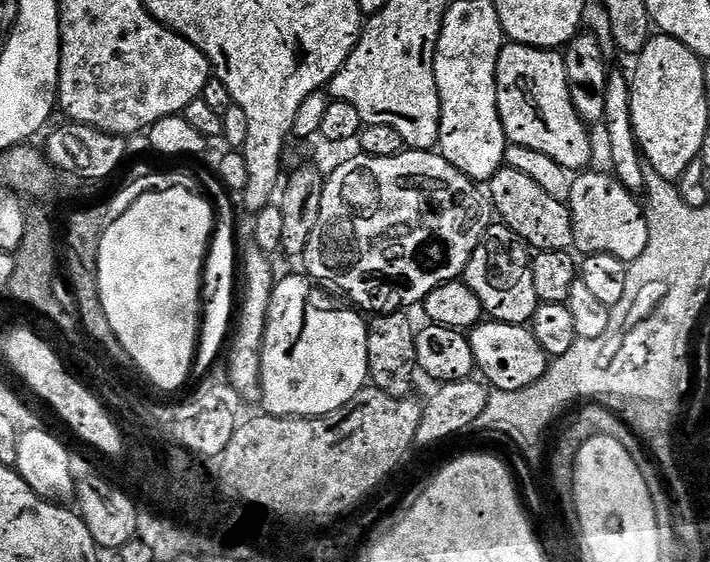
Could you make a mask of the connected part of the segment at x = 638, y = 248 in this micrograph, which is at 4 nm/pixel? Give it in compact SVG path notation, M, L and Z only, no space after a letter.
M581 171L573 179L570 198L566 202L572 215L575 251L584 256L614 254L614 258L622 258L625 262L634 261L642 250L646 250L646 242L650 239L650 220L645 205L626 190L611 171L592 171Z

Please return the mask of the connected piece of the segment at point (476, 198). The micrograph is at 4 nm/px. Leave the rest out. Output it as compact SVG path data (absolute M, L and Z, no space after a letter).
M405 150L397 156L365 156L356 154L353 160L348 160L345 164L340 164L331 173L327 173L324 181L324 193L322 194L322 210L318 214L318 226L310 234L310 242L306 242L306 250L302 257L304 263L303 271L307 273L313 281L321 280L324 284L329 284L332 288L337 288L340 292L345 292L353 300L355 307L364 314L383 314L386 312L398 312L401 309L412 310L412 307L423 305L424 299L438 286L448 284L451 280L460 280L463 277L466 266L478 246L478 242L483 238L484 231L490 226L493 219L494 209L489 197L482 191L481 185L477 181L470 179L466 174L462 174L446 158L440 155L439 151L413 151Z

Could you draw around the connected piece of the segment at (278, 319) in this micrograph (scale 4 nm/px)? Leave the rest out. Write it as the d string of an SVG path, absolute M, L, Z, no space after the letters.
M293 274L292 276L273 283L270 306L266 314L266 330L262 338L262 350L260 351L260 390L259 399L264 399L263 411L270 416L299 416L307 418L310 416L325 416L350 402L369 383L368 379L368 355L366 354L366 338L368 337L368 325L365 317L359 311L347 312L344 308L319 308L312 301L313 281L304 274Z

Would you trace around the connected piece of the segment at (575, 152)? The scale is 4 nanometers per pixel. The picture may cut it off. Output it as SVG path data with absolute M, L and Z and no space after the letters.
M505 43L498 58L496 93L504 135L511 143L526 146L526 150L538 150L538 154L554 158L554 162L573 174L591 165L588 164L592 160L590 128L578 110L574 110L564 58L559 51Z

